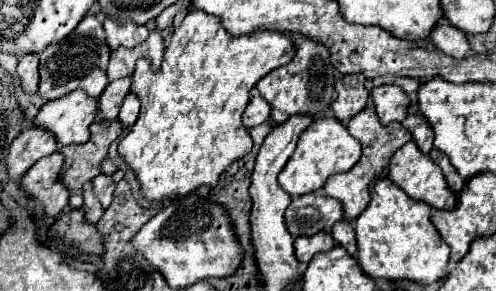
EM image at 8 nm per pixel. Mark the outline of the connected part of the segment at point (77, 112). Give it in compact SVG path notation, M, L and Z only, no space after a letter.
M74 91L66 97L42 105L32 125L50 131L58 145L86 143L90 139L90 123L98 115L98 105L84 91Z

